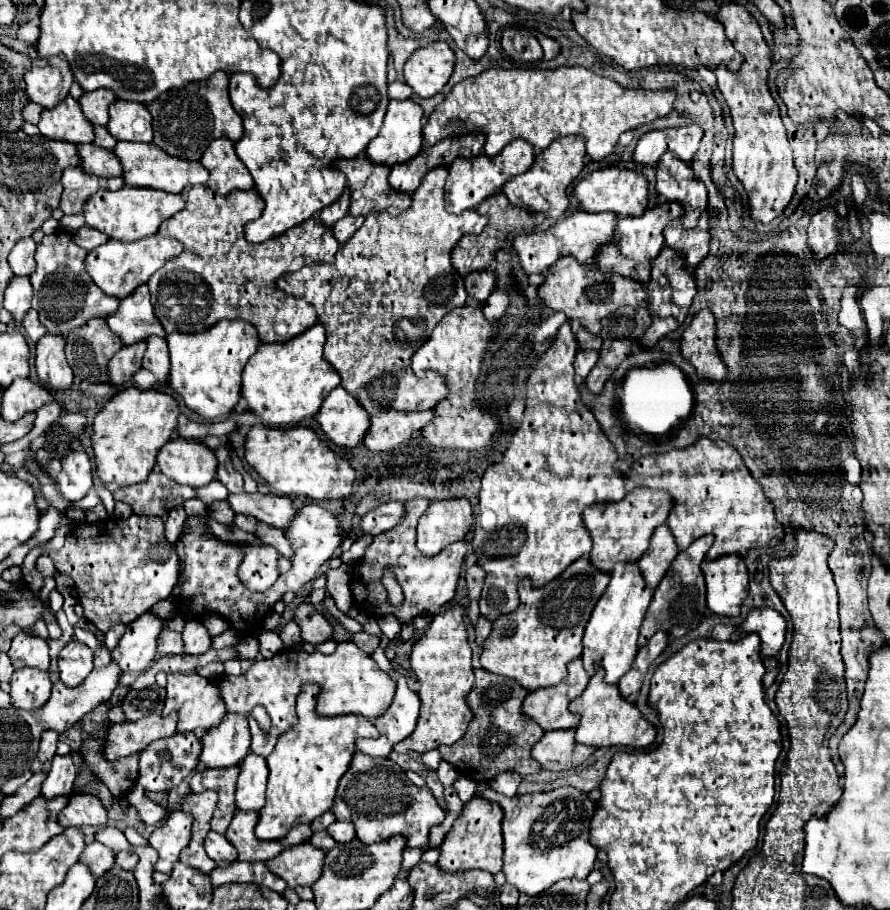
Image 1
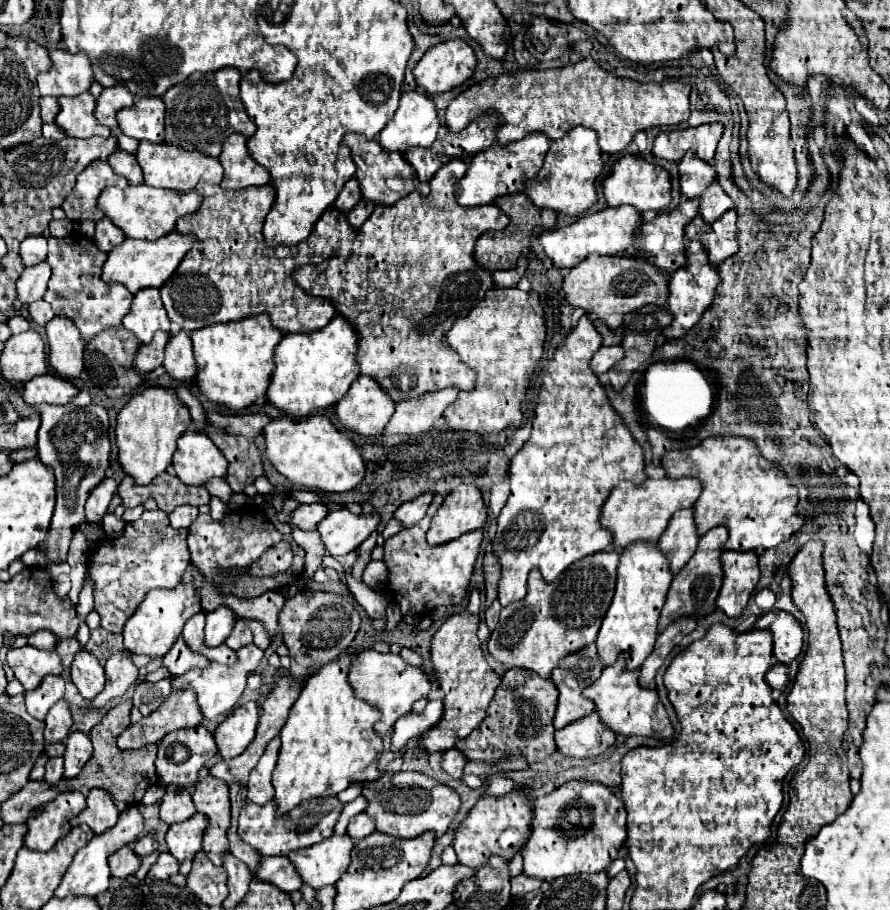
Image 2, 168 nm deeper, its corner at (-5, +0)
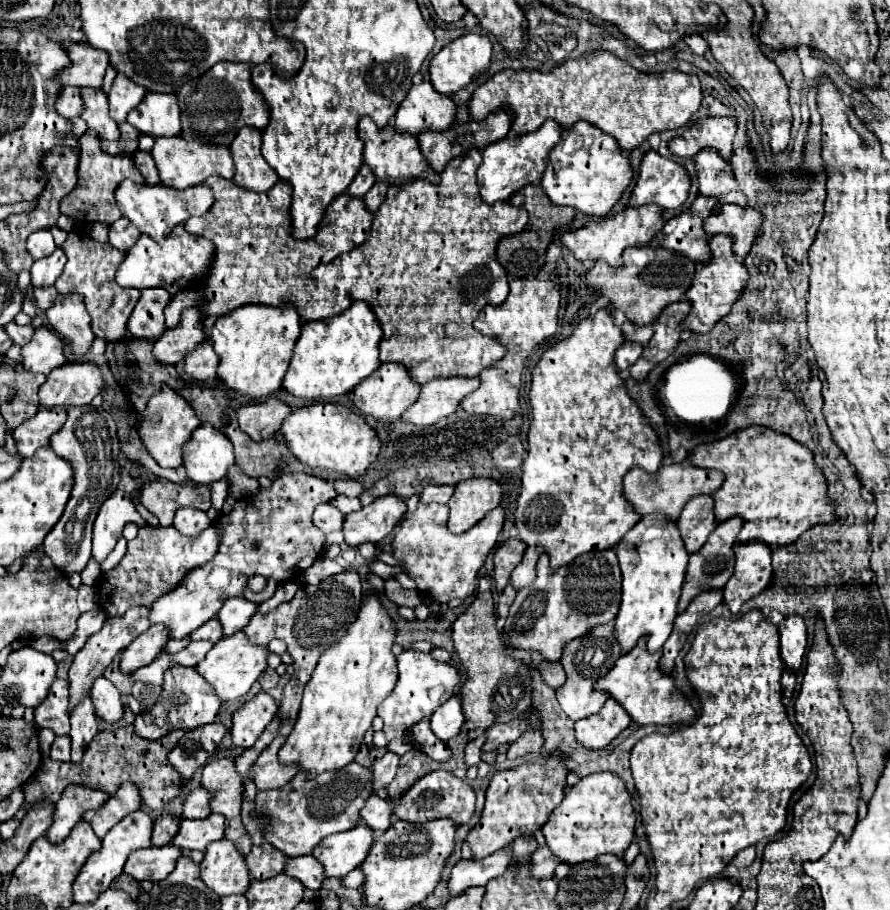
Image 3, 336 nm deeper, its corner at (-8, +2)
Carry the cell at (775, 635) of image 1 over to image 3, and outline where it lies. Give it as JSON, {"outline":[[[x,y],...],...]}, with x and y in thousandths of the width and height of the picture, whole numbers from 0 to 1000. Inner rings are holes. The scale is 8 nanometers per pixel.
{"outline":[[[896,675],[884,677],[875,686],[875,697],[878,697],[878,723],[889,738],[896,738],[902,730],[907,712],[907,690],[902,679]]]}

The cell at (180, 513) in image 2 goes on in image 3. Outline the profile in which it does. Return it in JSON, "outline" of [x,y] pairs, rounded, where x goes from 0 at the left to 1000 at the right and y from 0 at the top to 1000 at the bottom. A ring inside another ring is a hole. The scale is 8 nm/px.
{"outline":[[[201,558],[201,563],[197,565],[197,574],[194,574],[194,578],[206,589],[219,589],[219,587],[228,585],[235,576],[237,576],[237,571],[233,569],[233,565],[224,563],[219,558]]]}

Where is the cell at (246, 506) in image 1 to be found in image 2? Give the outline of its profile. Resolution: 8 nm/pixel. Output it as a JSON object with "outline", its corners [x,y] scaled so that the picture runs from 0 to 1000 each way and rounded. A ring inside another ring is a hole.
{"outline":[[[360,552],[335,554],[335,558],[326,563],[326,576],[337,582],[353,582],[355,574],[360,574],[360,569],[364,569],[364,565],[369,565],[369,558]]]}

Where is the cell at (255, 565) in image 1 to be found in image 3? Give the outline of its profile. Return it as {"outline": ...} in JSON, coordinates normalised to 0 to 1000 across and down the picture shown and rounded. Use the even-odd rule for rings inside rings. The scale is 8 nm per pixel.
{"outline":[[[320,519],[307,527],[302,538],[291,536],[289,543],[266,549],[266,556],[242,574],[246,585],[251,585],[244,611],[237,615],[237,620],[212,629],[210,637],[206,637],[201,646],[174,659],[167,675],[170,686],[192,690],[192,701],[208,701],[237,681],[255,657],[273,655],[289,664],[302,659],[316,640],[340,631],[363,609],[365,587],[352,578],[349,565],[356,554],[379,547],[379,543],[381,541],[376,538],[374,530],[358,523]],[[282,633],[296,633],[300,644],[293,651],[280,648],[278,640]]]}

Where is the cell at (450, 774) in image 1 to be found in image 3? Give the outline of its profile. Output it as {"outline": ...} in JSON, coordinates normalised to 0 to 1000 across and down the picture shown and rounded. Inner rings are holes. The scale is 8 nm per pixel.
{"outline":[[[540,809],[540,811],[534,811],[534,813],[529,813],[525,818],[525,822],[522,822],[522,837],[525,837],[525,842],[534,842],[534,840],[540,837],[540,822],[543,822],[545,813],[547,811]]]}

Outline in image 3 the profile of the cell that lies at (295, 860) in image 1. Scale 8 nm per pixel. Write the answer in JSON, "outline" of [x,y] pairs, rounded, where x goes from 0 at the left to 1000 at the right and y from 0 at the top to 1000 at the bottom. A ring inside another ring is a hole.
{"outline":[[[403,905],[403,910],[397,910],[394,914],[367,919],[367,923],[354,932],[352,941],[365,952],[367,963],[385,965],[408,949],[419,925],[419,912],[412,905]]]}

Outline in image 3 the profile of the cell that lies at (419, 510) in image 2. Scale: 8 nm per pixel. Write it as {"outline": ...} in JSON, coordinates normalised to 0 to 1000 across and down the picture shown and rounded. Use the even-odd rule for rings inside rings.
{"outline":[[[496,532],[496,534],[478,534],[473,541],[473,552],[493,552],[493,554],[502,554],[504,547],[509,545],[509,534]]]}

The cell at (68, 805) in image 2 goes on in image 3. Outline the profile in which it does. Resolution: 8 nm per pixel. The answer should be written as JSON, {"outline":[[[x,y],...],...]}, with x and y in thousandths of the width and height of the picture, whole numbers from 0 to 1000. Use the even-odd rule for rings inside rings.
{"outline":[[[80,864],[73,866],[71,875],[62,884],[62,901],[60,908],[53,914],[53,921],[62,927],[73,923],[80,914],[80,910],[91,901],[93,892],[107,890],[116,886],[125,875],[116,868],[104,868],[98,864]]]}

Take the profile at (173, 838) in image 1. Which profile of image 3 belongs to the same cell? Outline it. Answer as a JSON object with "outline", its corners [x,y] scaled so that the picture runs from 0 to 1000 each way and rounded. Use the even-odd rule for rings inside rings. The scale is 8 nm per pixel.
{"outline":[[[237,895],[228,901],[206,901],[194,927],[206,934],[226,934],[253,919],[253,897]]]}

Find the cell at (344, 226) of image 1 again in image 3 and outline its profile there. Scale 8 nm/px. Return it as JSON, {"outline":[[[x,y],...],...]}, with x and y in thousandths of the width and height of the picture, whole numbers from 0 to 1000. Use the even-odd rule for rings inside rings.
{"outline":[[[421,200],[419,202],[419,207],[410,213],[410,224],[412,224],[412,229],[417,231],[417,233],[421,233],[426,226],[428,226],[428,222],[433,220],[433,211],[435,211],[435,207],[437,207],[437,202],[435,200]]]}

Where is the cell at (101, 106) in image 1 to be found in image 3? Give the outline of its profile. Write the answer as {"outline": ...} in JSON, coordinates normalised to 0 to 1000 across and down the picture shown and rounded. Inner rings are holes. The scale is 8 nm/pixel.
{"outline":[[[131,81],[131,86],[127,88],[127,95],[122,99],[122,123],[125,130],[136,136],[143,125],[163,108],[165,97],[152,92],[147,86]]]}

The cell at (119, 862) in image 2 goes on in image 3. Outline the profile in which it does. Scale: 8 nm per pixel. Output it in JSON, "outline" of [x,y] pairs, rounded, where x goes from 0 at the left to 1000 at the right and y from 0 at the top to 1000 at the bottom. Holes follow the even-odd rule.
{"outline":[[[197,927],[156,934],[145,941],[140,949],[140,960],[149,963],[154,969],[179,969],[197,956],[201,943],[203,932],[199,932]]]}

